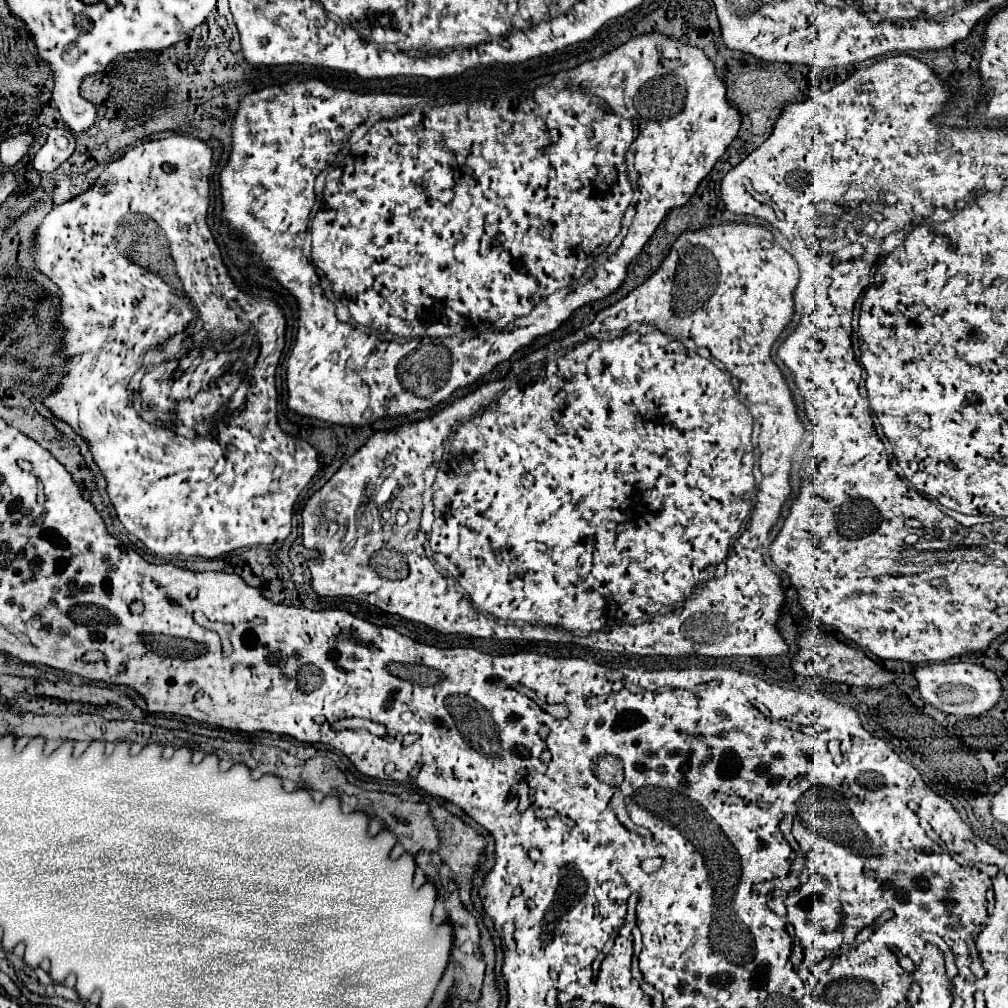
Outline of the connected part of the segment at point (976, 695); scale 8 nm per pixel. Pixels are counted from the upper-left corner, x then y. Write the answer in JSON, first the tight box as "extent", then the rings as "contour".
{"extent":[913,661,1001,717],"contour":[[[965,661],[931,663],[931,665],[915,669],[913,675],[917,679],[921,697],[929,705],[937,707],[943,713],[955,715],[955,717],[975,717],[975,715],[987,713],[999,701],[999,695],[1001,695],[1001,683],[993,671],[981,665],[965,663]]]}

